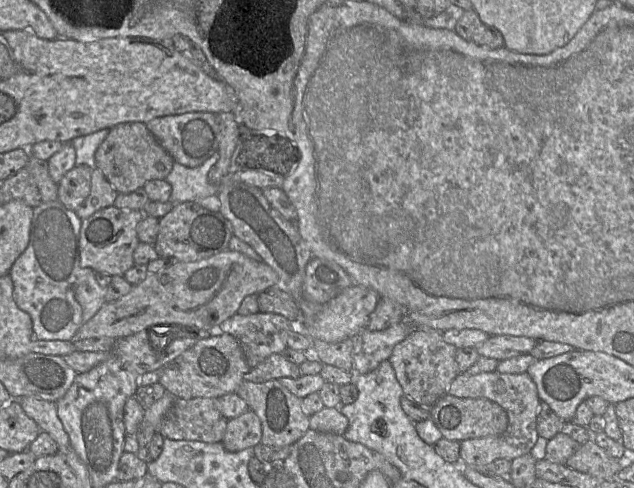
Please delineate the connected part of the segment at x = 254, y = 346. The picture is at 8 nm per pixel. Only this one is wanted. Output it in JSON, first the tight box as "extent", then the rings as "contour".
{"extent":[219,313,296,368],"contour":[[[275,313],[235,314],[225,320],[219,332],[232,335],[240,344],[249,367],[255,368],[272,354],[287,348],[287,339],[296,323]]]}

